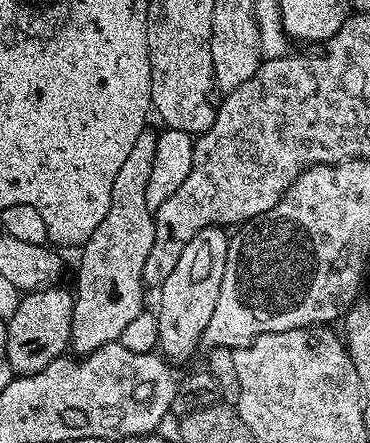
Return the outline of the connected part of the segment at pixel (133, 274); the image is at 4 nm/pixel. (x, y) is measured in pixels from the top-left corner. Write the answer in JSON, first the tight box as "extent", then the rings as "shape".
{"extent":[70,129,157,355],"shape":[[[145,129],[141,136],[137,136],[133,152],[129,152],[125,164],[121,164],[121,172],[117,172],[117,180],[113,180],[113,196],[105,220],[97,224],[89,240],[81,247],[83,255],[79,258],[79,275],[73,285],[75,303],[71,321],[70,349],[76,350],[76,355],[92,354],[105,344],[117,342],[126,326],[144,313],[143,269],[155,239],[153,211],[145,202],[157,137],[153,130]]]}

